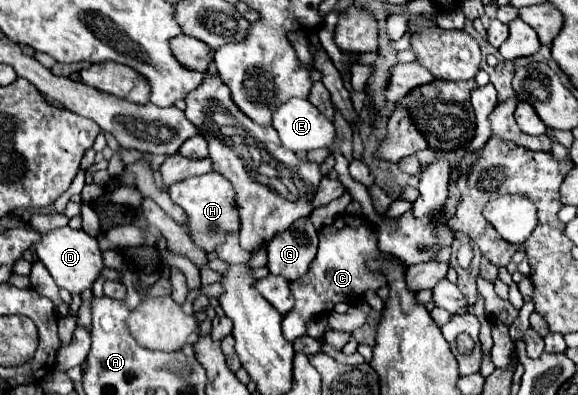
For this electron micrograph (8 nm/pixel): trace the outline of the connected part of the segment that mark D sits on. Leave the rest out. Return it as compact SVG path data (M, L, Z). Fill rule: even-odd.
M70 226L50 230L48 234L42 234L42 242L34 246L34 252L38 260L46 266L58 288L66 288L72 294L80 294L98 280L100 270L104 268L102 262L102 252L98 248L96 238L88 236L84 230L72 230Z

